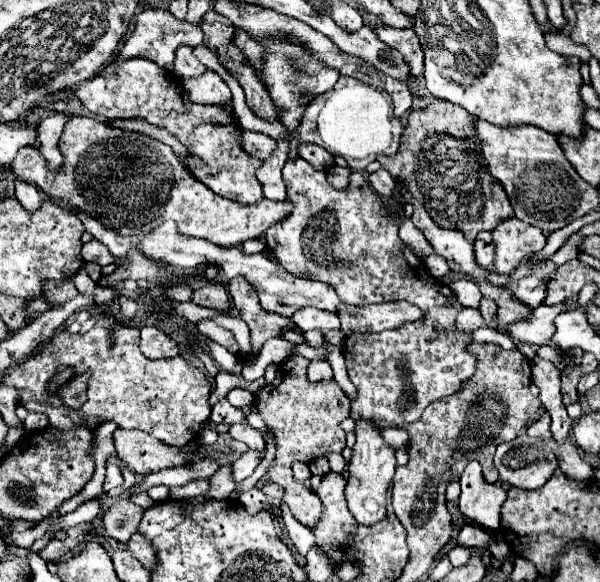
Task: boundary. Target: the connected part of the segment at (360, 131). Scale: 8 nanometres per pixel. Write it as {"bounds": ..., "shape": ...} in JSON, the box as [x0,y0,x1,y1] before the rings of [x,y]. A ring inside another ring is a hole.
{"bounds":[290,77,404,171],"shape":[[[340,77],[328,93],[316,97],[306,109],[300,133],[290,147],[290,159],[296,157],[298,143],[308,141],[324,147],[332,155],[342,155],[352,171],[362,171],[378,155],[394,155],[400,147],[402,133],[404,125],[392,115],[392,97],[386,91],[356,81],[354,77]]]}

